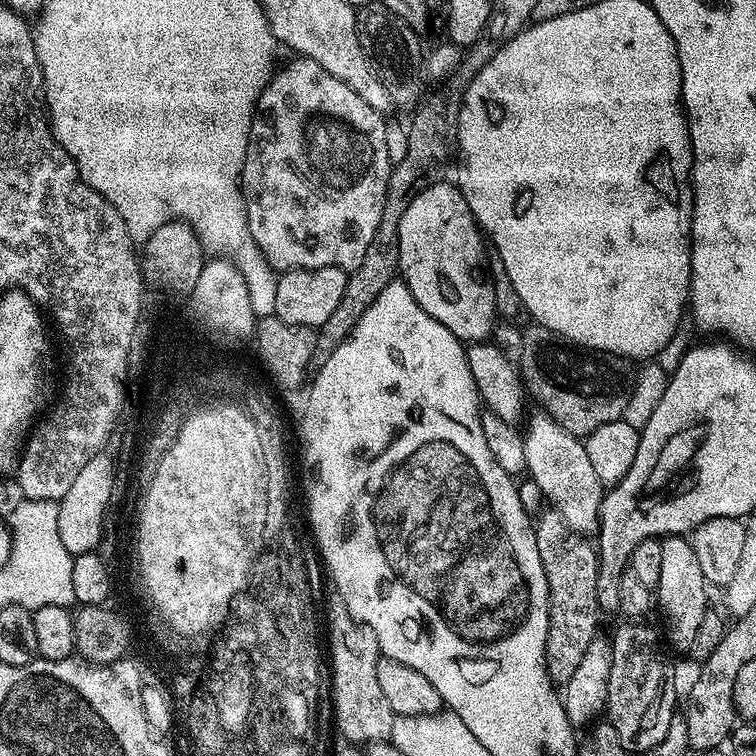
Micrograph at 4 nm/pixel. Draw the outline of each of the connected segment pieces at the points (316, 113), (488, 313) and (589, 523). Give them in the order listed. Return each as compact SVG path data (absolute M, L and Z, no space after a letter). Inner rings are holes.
M292 58L292 61L281 72L279 69L273 75L271 82L262 90L256 103L256 112L252 115L250 138L240 175L240 193L244 196L252 237L258 242L268 264L277 273L288 272L291 268L325 268L326 266L351 270L358 267L362 258L366 258L370 250L370 242L378 230L378 222L382 218L388 179L394 167L387 156L385 121L385 117L370 106L366 106L366 102L362 102L362 98L354 94L354 90L350 90L350 86L342 82L342 78L334 78L330 70L322 70L322 66L318 66L318 62L313 60Z
M452 182L426 186L406 206L398 226L398 272L405 286L426 314L442 322L462 342L487 341L498 324L483 243L480 226L466 198Z
M539 414L534 417L530 426L524 434L524 445L526 446L527 473L530 478L538 483L545 499L559 513L568 526L583 536L595 535L600 527L601 502L604 500L605 487L603 482L596 475L596 471L591 465L585 443L569 431L566 431L560 423L554 422L547 414Z

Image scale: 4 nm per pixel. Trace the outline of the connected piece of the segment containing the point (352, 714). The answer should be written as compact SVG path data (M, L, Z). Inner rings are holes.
M339 598L333 599L326 608L326 624L332 627L332 672L330 693L336 703L336 724L352 746L371 746L392 739L392 727L397 717L390 702L386 702L378 687L376 664L382 659L378 638L370 626L359 624Z

